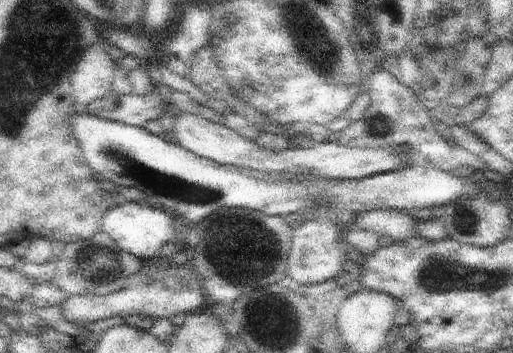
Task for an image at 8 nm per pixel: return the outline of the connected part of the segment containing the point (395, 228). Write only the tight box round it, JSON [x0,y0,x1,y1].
[354,209,417,241]

